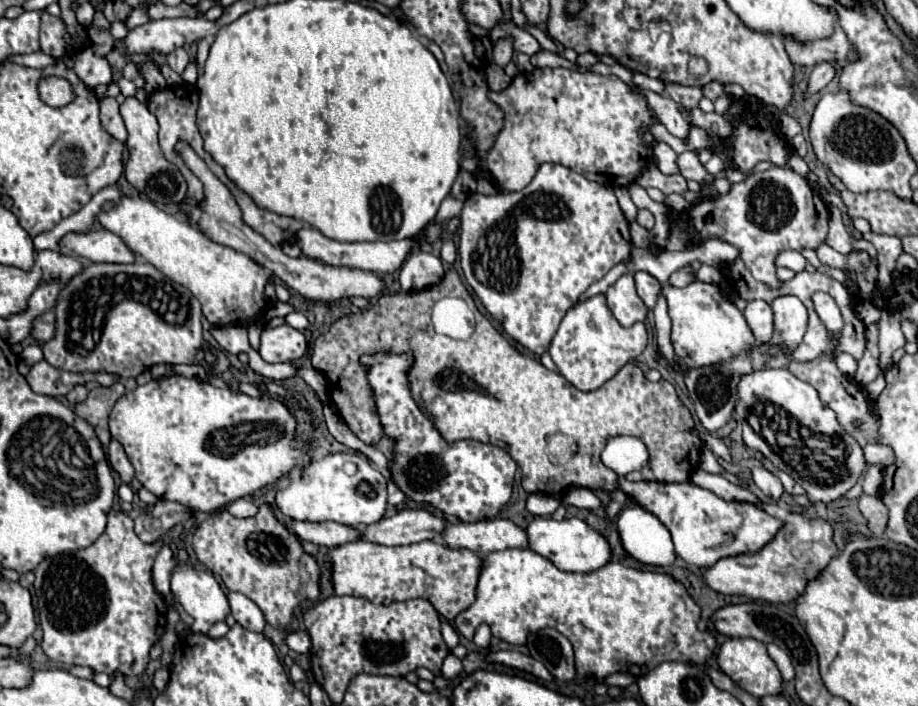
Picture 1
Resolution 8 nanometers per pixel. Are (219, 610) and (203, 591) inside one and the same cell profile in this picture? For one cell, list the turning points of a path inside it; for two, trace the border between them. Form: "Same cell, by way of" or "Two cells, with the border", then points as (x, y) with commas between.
Same cell, by way of (209, 601)

